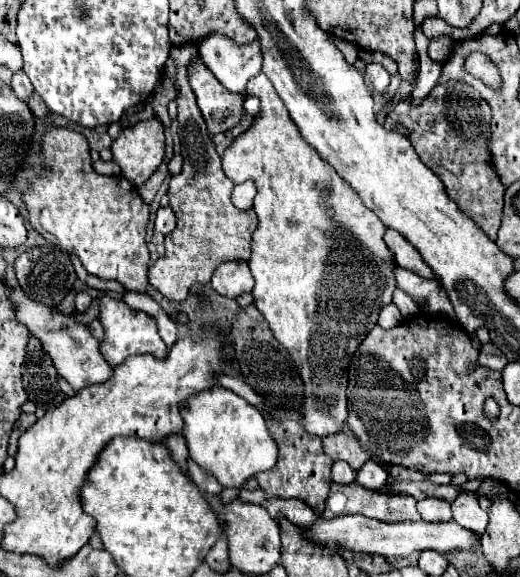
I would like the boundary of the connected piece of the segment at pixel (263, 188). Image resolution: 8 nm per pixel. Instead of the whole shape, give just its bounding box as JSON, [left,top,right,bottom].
[222,74,396,436]

